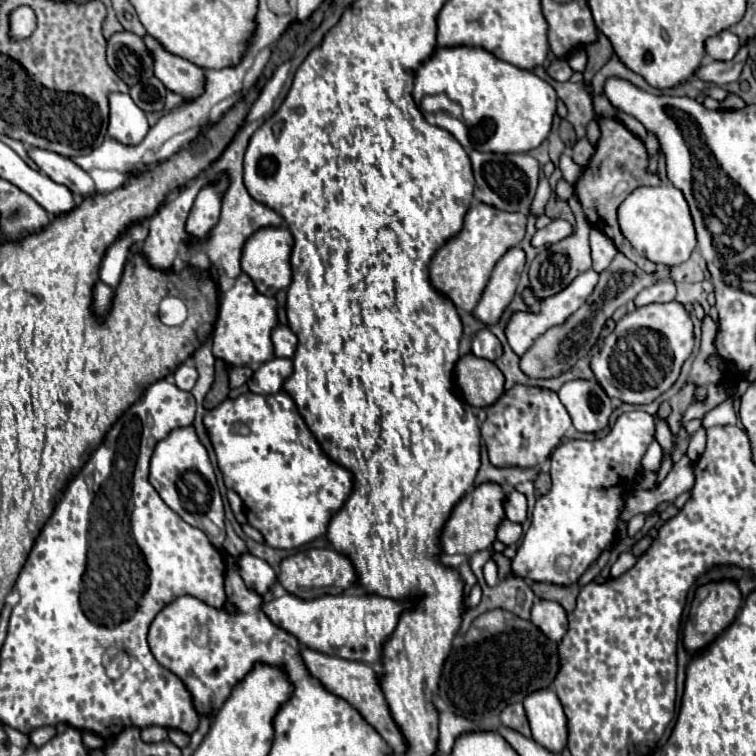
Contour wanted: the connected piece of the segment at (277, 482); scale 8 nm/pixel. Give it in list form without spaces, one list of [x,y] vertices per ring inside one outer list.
[[[280,390],[276,396],[248,392],[236,400],[224,400],[204,416],[204,426],[210,440],[214,440],[214,452],[218,454],[218,468],[224,476],[226,488],[238,492],[244,502],[248,524],[264,534],[268,546],[292,550],[326,534],[330,518],[340,510],[352,492],[352,474],[324,454],[304,418],[298,414],[296,404],[284,390]]]

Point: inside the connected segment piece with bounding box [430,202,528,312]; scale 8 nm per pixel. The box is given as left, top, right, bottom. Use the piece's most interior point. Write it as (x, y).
(461, 268)

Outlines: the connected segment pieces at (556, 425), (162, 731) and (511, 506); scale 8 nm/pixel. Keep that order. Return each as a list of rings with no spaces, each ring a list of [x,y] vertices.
[[[514,386],[512,390],[504,392],[492,406],[486,408],[486,414],[488,418],[480,430],[490,462],[496,468],[518,466],[528,470],[538,466],[560,444],[564,432],[572,424],[558,394],[526,386]]]
[[[148,726],[148,728],[142,728],[142,740],[144,742],[162,742],[166,738],[166,728],[162,726]]]
[[[510,490],[504,500],[504,514],[508,520],[522,524],[526,520],[526,496],[516,490]]]

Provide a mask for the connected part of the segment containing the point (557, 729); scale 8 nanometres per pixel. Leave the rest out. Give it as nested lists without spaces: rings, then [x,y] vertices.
[[[544,688],[524,698],[524,710],[532,728],[532,738],[550,752],[566,748],[566,716],[554,690]]]

